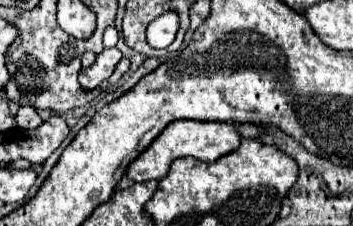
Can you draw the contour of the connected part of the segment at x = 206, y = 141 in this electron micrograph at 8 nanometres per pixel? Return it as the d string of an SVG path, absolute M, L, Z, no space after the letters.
M188 119L174 121L152 141L152 145L138 159L134 159L134 163L130 163L126 177L130 177L132 181L152 181L152 179L158 181L168 173L170 163L178 157L194 157L204 163L214 163L218 161L218 157L234 153L240 147L240 141L242 141L242 135L232 123L188 121Z

